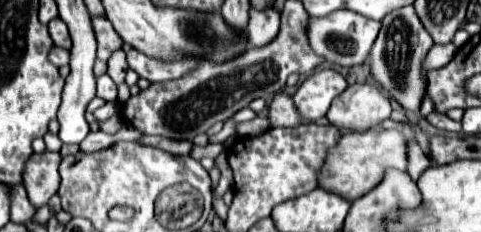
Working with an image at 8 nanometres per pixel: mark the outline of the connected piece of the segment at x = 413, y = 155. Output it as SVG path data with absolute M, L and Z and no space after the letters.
M406 140L406 148L408 148L408 174L412 176L412 180L418 180L420 172L424 172L430 166L430 162L420 150L416 140Z

